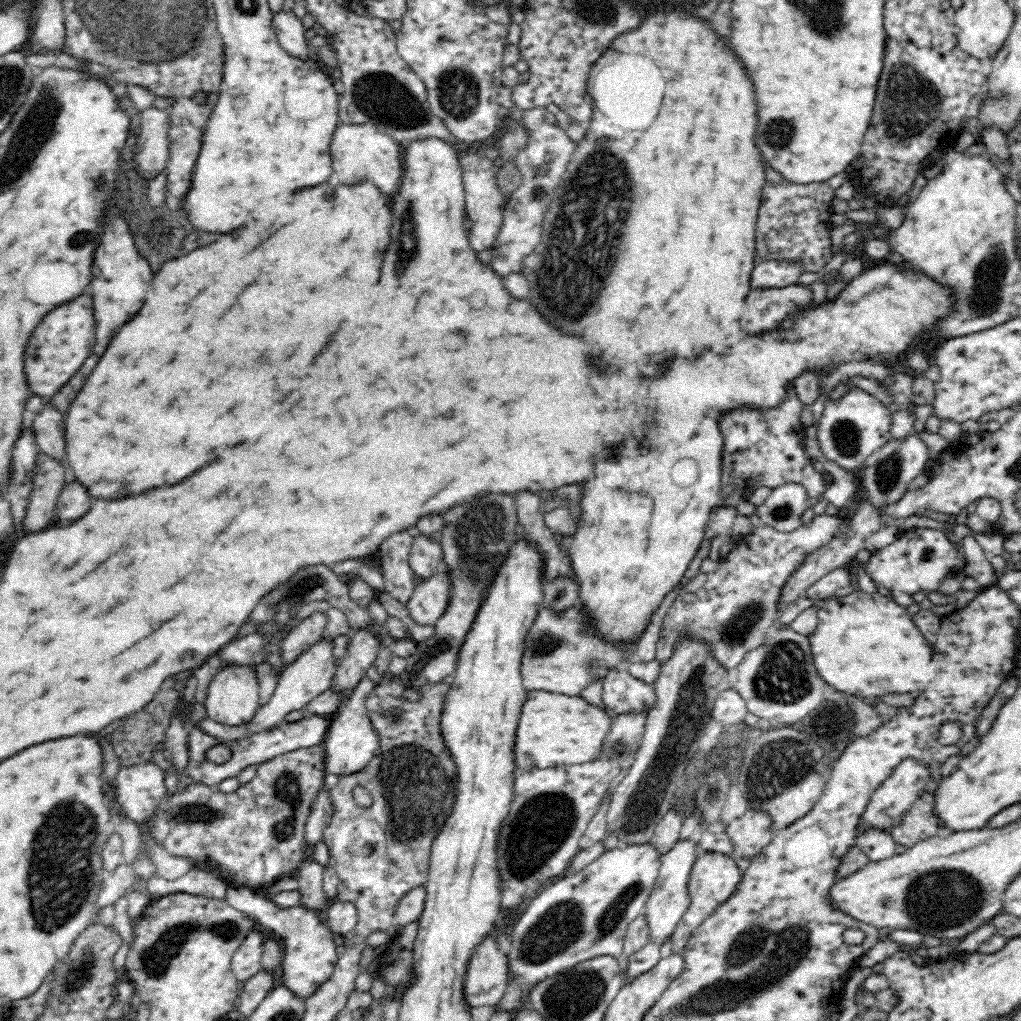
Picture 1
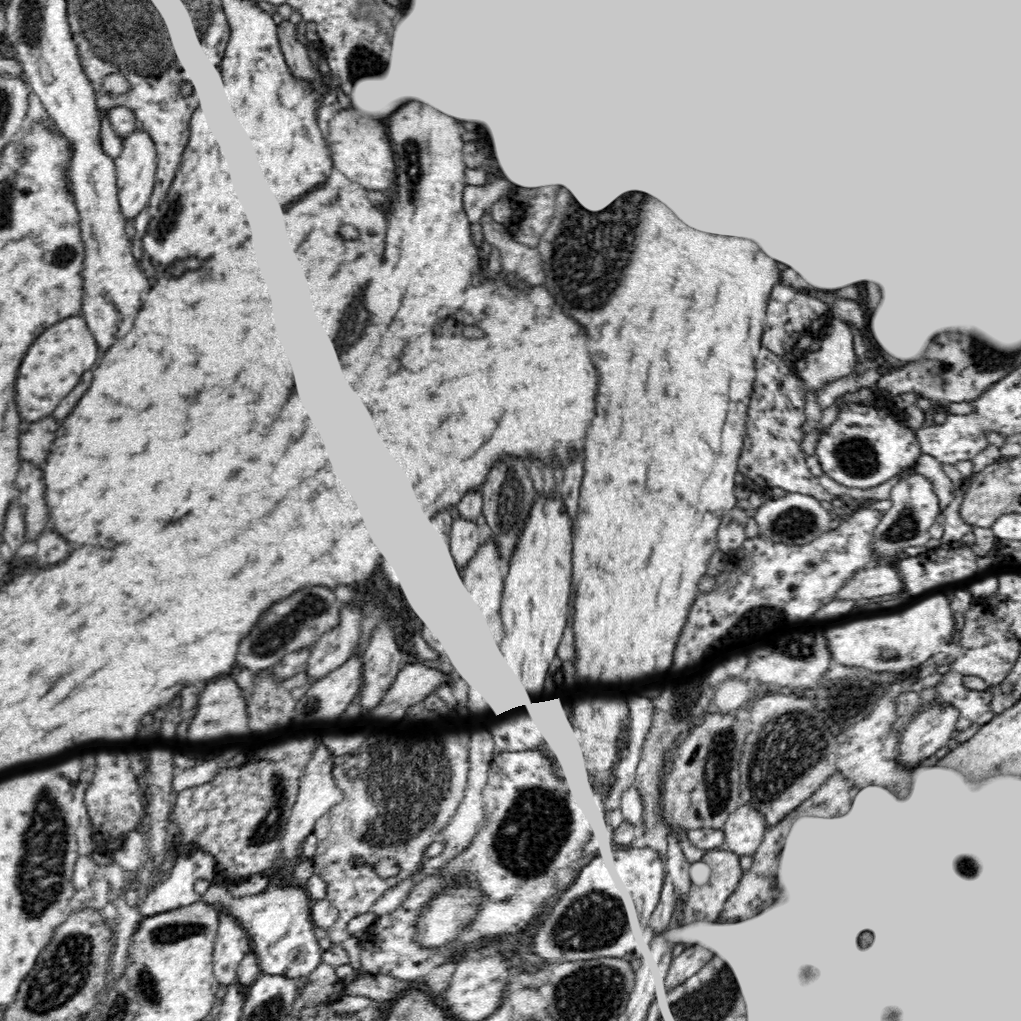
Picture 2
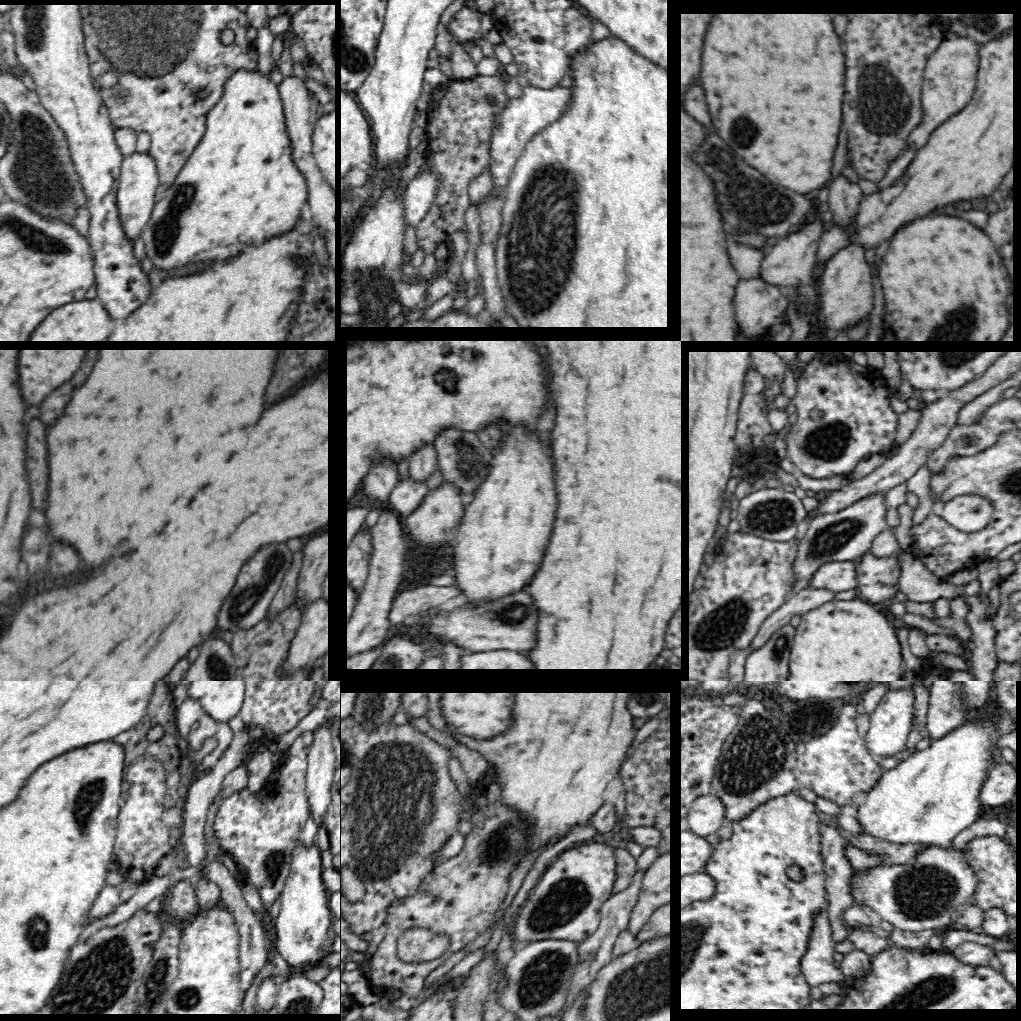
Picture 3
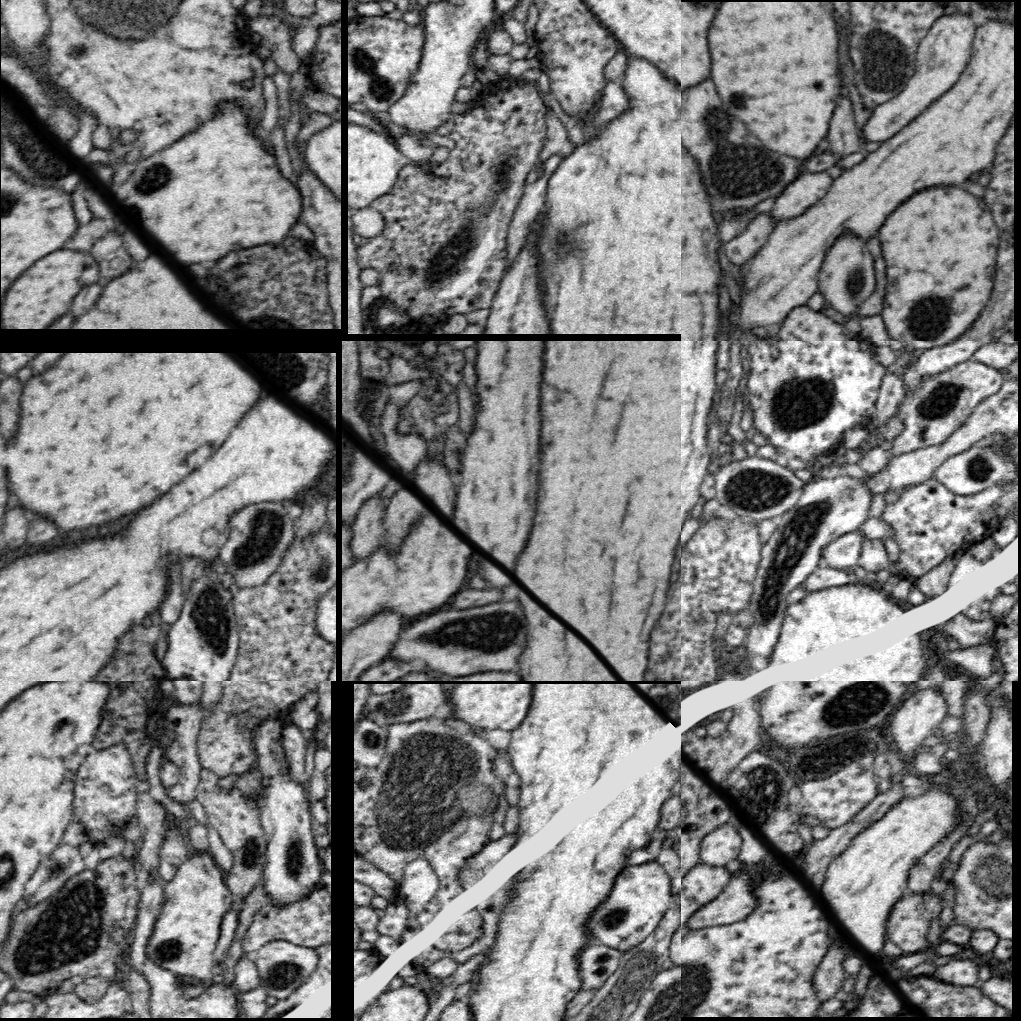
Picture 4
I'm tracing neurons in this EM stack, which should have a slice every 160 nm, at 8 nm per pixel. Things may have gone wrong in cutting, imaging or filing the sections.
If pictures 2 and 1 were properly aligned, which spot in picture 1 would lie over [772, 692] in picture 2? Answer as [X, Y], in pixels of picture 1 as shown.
[763, 716]

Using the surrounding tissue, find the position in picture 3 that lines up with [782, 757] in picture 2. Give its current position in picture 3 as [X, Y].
[756, 751]

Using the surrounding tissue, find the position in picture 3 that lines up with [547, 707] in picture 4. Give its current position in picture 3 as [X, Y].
[514, 712]

